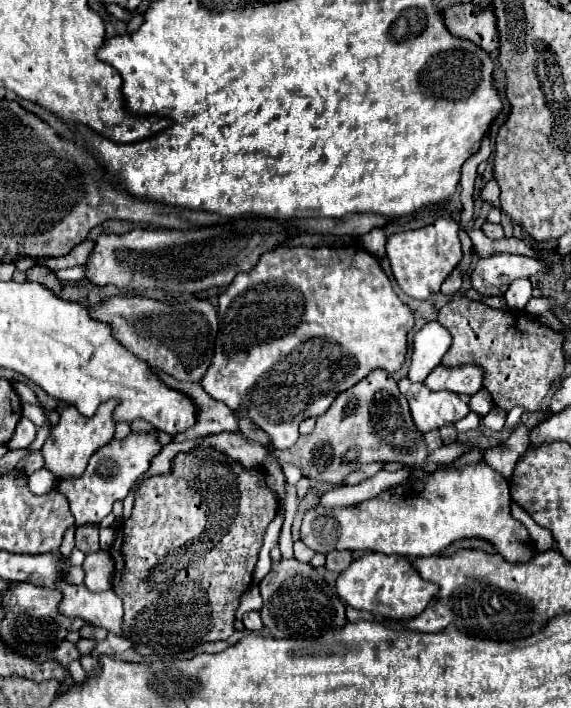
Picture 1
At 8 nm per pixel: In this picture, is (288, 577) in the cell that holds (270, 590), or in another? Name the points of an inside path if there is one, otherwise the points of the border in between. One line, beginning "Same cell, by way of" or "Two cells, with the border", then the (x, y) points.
Same cell, by way of (279, 579)

